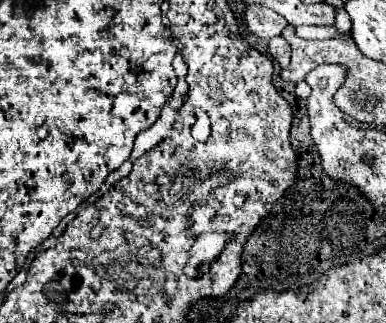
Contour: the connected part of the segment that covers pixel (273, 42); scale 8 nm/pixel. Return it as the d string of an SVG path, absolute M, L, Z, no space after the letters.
M274 37L268 41L268 53L280 63L280 67L286 67L286 61L290 61L290 45L282 37Z

